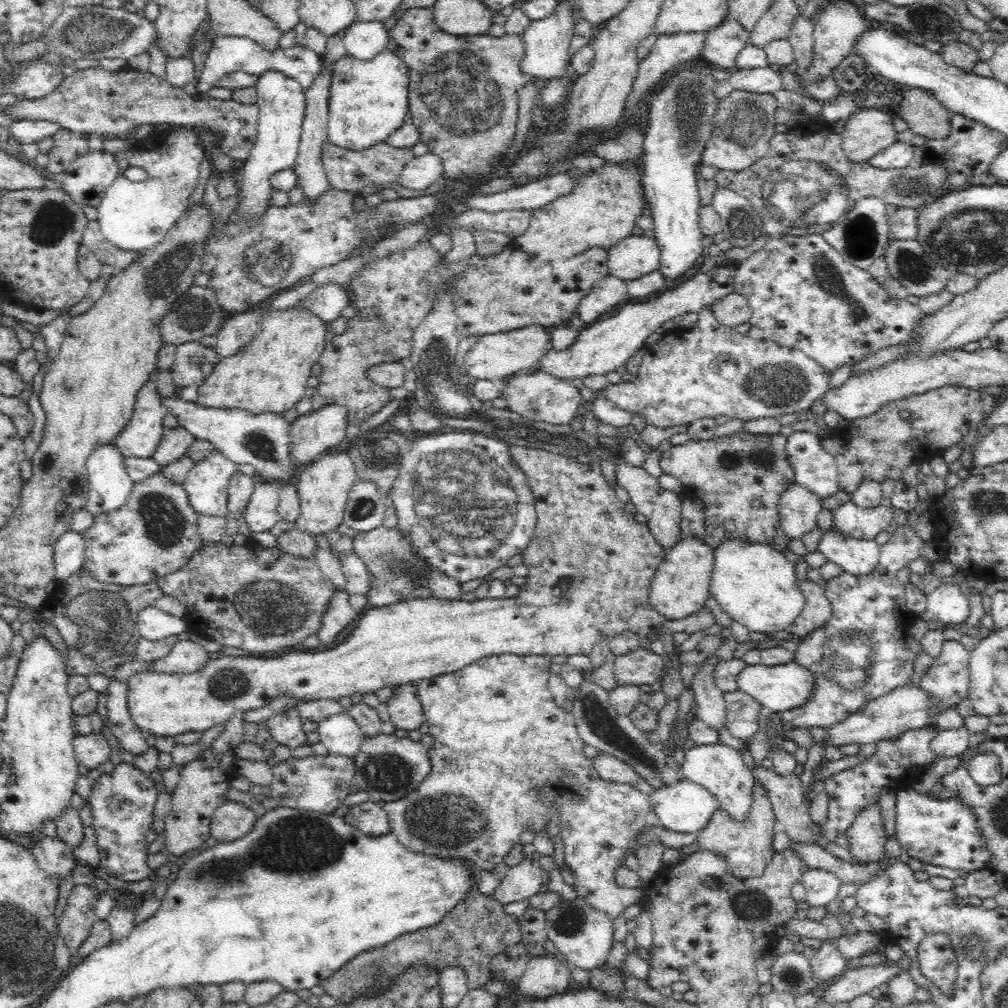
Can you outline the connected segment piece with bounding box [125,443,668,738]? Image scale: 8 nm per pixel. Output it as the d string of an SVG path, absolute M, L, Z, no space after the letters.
M509 443L508 449L510 449L510 456L512 459L516 461L520 470L524 471L524 475L526 475L526 483L528 483L528 487L530 487L530 493L532 493L532 499L534 499L534 507L536 507L536 528L534 528L528 546L520 552L523 557L522 564L528 569L528 581L523 586L520 586L520 594L518 594L518 596L515 598L503 599L492 599L489 597L485 599L476 598L474 602L465 602L463 599L438 599L435 597L426 599L410 598L408 601L398 601L397 604L385 605L384 608L374 607L372 610L361 613L358 624L356 624L356 629L347 636L347 640L338 646L326 649L324 652L318 650L296 652L292 650L282 657L278 656L275 658L262 658L259 656L224 656L217 660L210 661L205 668L188 674L168 674L158 671L137 672L130 675L125 682L127 686L127 707L130 712L130 717L132 717L132 721L134 721L136 727L140 728L140 731L144 732L145 735L154 735L157 738L168 736L175 737L186 732L198 732L203 734L205 731L218 724L225 725L236 712L246 713L248 710L263 707L270 699L275 699L278 695L290 695L290 697L296 699L296 702L318 699L332 699L338 701L340 698L350 696L355 692L359 692L361 695L375 693L386 687L397 687L404 683L415 683L416 681L429 679L433 676L456 672L488 656L514 654L516 656L540 656L544 659L544 657L552 658L558 655L567 655L569 657L578 654L588 657L599 641L611 639L622 632L631 630L636 633L639 638L645 638L645 636L657 637L658 630L668 621L668 619L660 615L660 613L650 605L650 587L652 586L652 578L655 576L656 569L664 560L667 551L664 550L664 547L662 547L658 541L656 541L656 537L650 533L650 529L648 529L646 524L638 523L638 521L634 519L632 513L628 513L624 510L625 504L618 500L614 489L611 488L606 479L604 479L604 475L602 475L602 471L600 470L600 464L596 461L583 465L576 461L575 458L562 456L550 451L545 451L544 449L526 448Z

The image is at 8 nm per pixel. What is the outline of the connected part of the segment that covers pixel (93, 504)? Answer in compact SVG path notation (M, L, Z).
M110 442L110 444L100 444L98 448L92 450L92 454L88 456L86 461L87 468L87 482L89 485L89 495L87 496L86 510L91 512L93 515L96 514L108 514L108 512L115 511L120 508L132 486L135 483L128 474L127 469L123 461L123 456L119 453L119 450L115 445Z

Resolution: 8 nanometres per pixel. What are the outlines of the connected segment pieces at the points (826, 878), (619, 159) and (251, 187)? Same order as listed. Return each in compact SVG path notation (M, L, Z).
M812 868L803 874L801 883L805 888L805 900L810 906L833 908L833 900L838 896L841 887L840 879L836 875Z
M629 126L618 138L592 146L594 155L612 163L641 162L645 136Z
M270 69L257 77L254 87L257 90L257 106L260 110L257 119L257 140L241 169L243 184L237 188L240 200L236 207L236 211L248 221L254 215L261 215L271 205L269 199L274 190L271 180L276 172L293 169L295 166L302 124L306 116L305 91L294 77Z

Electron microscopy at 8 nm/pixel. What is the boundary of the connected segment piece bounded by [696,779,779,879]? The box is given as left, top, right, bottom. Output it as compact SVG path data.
M755 779L749 815L743 821L736 821L728 817L724 809L716 809L708 824L697 834L696 844L700 851L712 851L716 854L722 852L726 856L728 869L736 878L753 879L762 876L767 862L776 852L778 830L778 822L766 795L766 788Z

